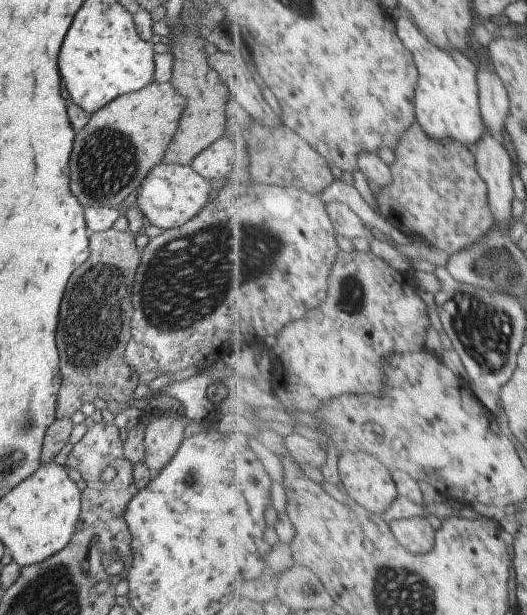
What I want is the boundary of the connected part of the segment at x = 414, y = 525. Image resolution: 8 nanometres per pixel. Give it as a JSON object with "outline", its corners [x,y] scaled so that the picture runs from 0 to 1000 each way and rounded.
{"outline":[[[805,839],[755,842],[742,847],[755,880],[782,899],[812,899],[824,893],[827,863]]]}

